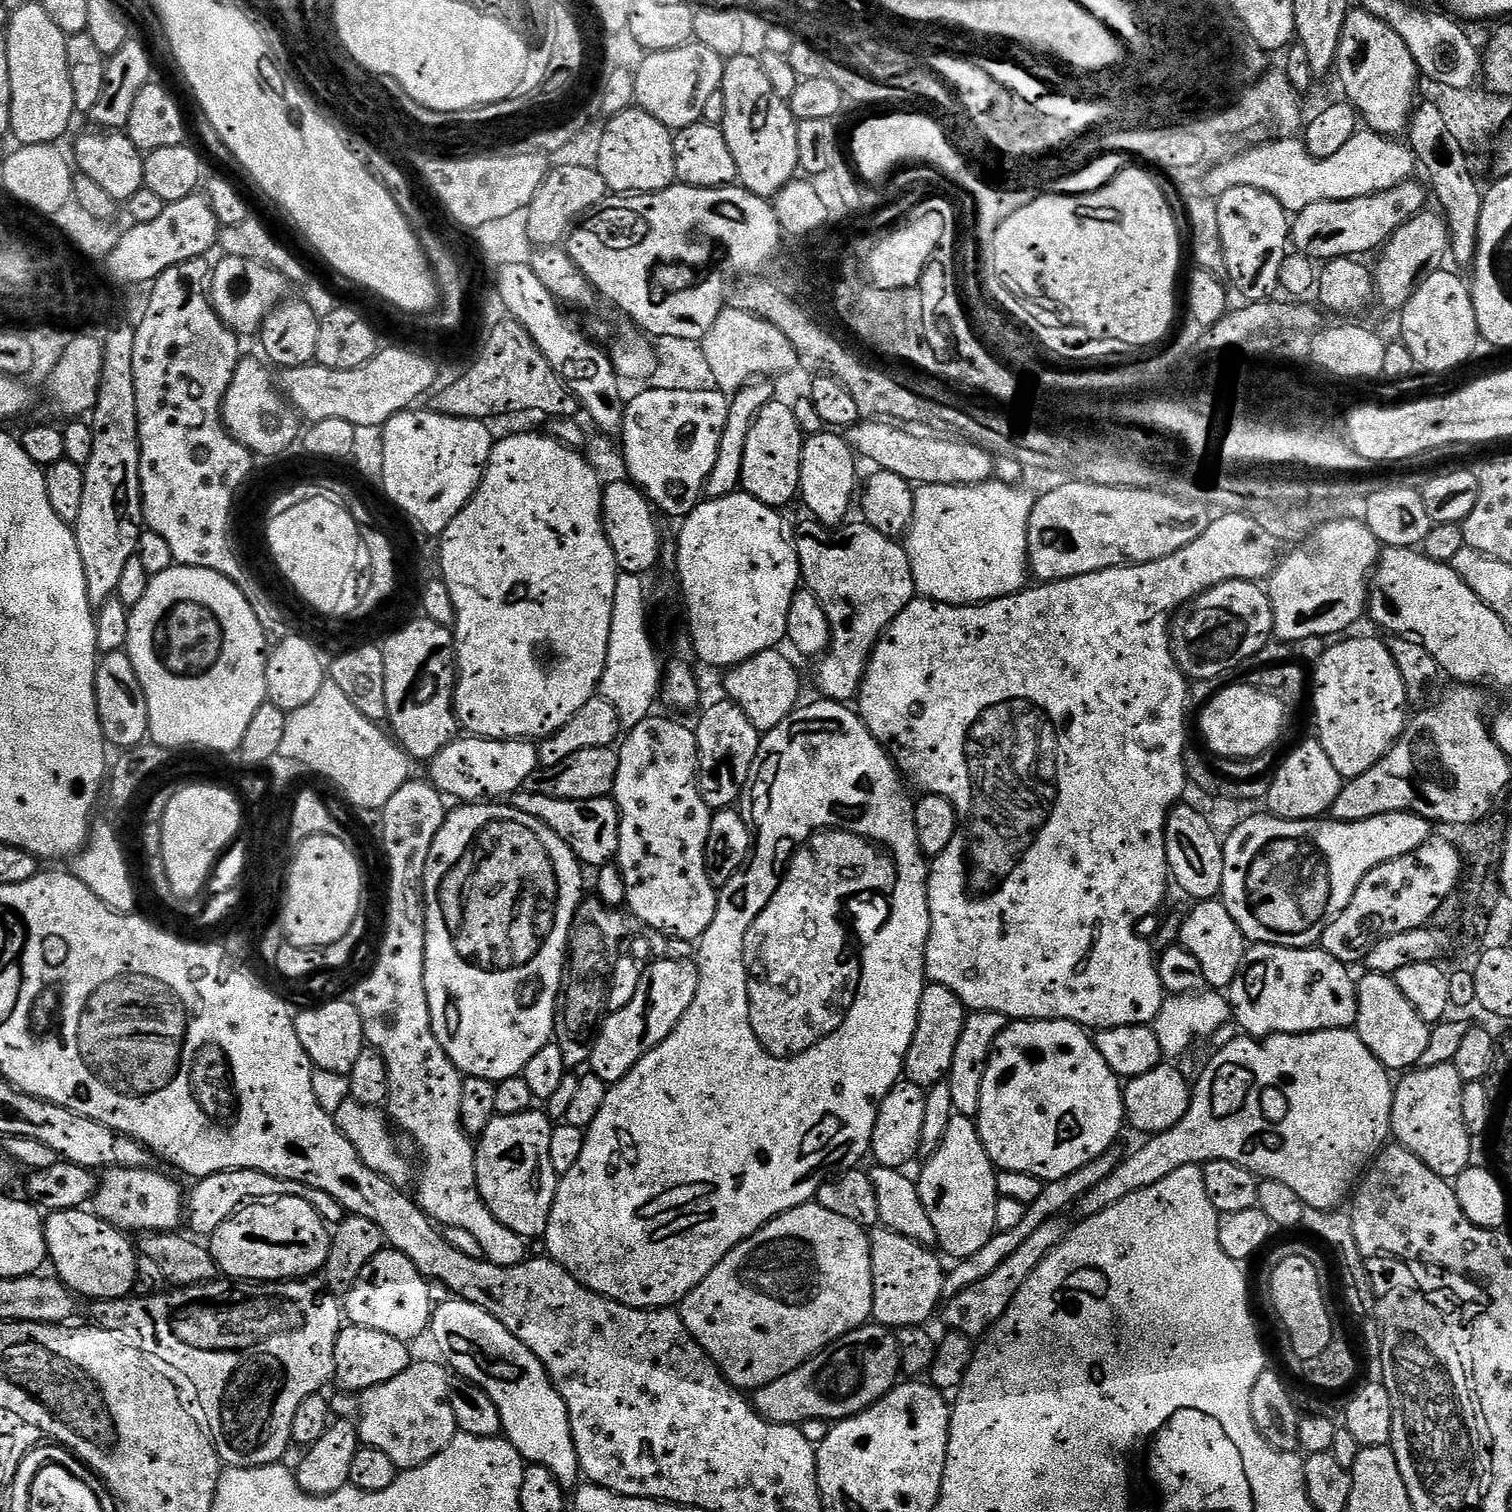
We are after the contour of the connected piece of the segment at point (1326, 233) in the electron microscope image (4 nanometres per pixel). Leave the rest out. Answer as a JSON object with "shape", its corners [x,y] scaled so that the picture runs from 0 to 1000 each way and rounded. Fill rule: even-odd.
{"shape":[[[937,118],[929,119],[919,126],[914,126],[913,127],[909,127],[901,131],[878,132],[877,134],[869,134],[866,136],[864,136],[864,139],[856,141],[856,145],[854,146],[854,163],[862,169],[866,169],[868,172],[873,173],[884,172],[888,169],[902,171],[904,167],[909,166],[908,167],[909,167],[911,165],[915,165],[915,162],[918,161],[918,158],[920,157],[926,150],[930,147],[933,147],[938,140],[942,140],[944,135],[942,134],[944,134],[944,130],[946,132],[946,127],[941,121],[939,122],[938,119],[938,118]]]}

